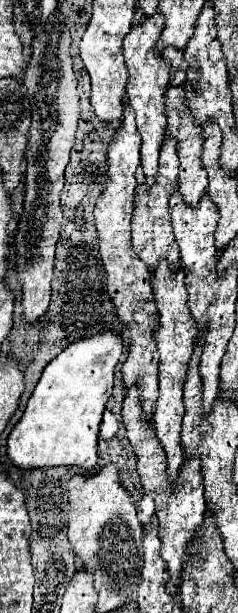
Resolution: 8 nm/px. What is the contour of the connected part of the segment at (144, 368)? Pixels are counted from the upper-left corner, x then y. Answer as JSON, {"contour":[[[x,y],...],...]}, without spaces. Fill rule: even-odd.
{"contour":[[[122,102],[124,106],[124,118],[122,126],[116,130],[108,150],[106,150],[106,162],[108,162],[108,182],[102,192],[102,196],[96,202],[94,216],[96,216],[96,228],[100,238],[100,258],[104,262],[104,270],[108,276],[108,292],[116,306],[118,316],[130,330],[130,350],[128,360],[122,366],[124,374],[124,386],[138,384],[142,392],[142,406],[144,416],[150,418],[154,412],[156,396],[158,396],[158,346],[154,340],[154,332],[160,326],[160,316],[152,292],[152,274],[148,266],[136,256],[130,242],[130,218],[134,208],[134,190],[136,190],[136,170],[140,166],[140,138],[138,130],[134,126],[134,110],[130,110],[128,102]]]}

